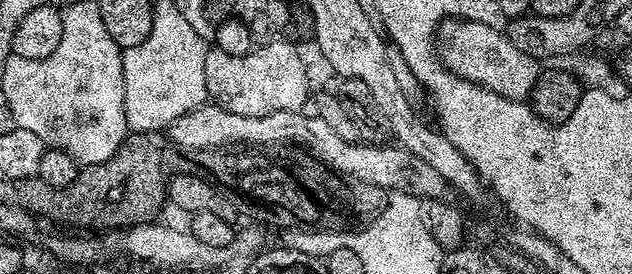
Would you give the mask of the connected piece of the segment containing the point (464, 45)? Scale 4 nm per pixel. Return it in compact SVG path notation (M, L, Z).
M453 17L444 20L438 32L438 50L445 67L455 75L507 99L527 100L542 70L538 60L530 57L530 53L522 53L501 28L469 19Z

